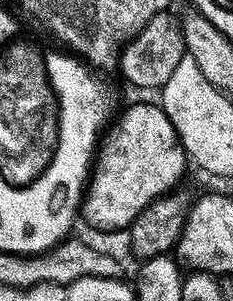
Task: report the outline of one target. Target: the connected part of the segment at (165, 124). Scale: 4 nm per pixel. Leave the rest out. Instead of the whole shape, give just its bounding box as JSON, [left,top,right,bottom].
[81,103,187,231]

